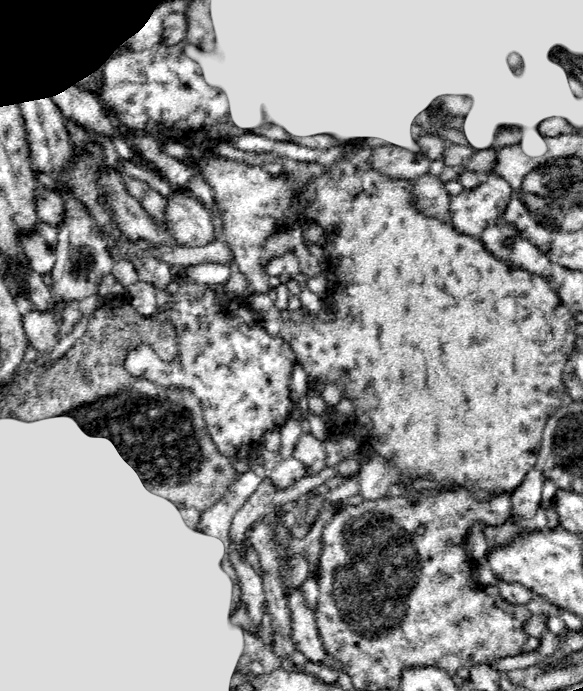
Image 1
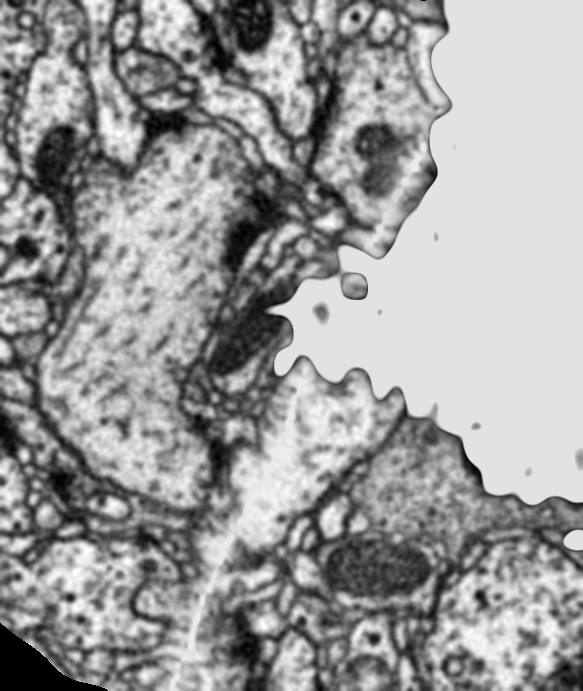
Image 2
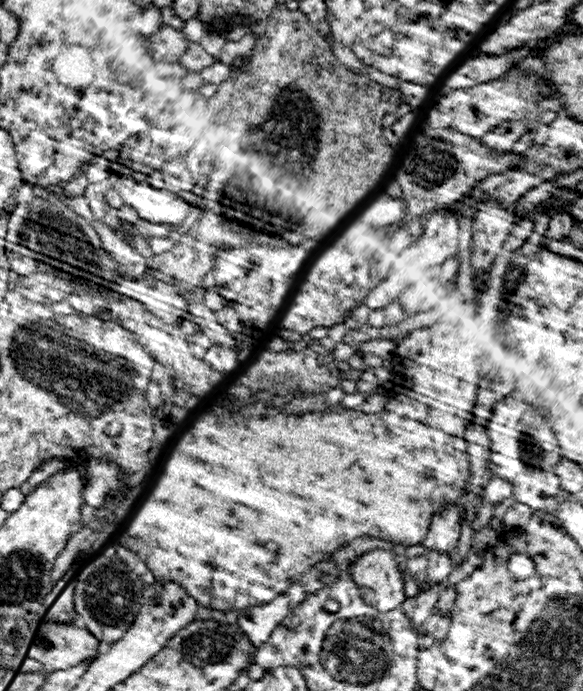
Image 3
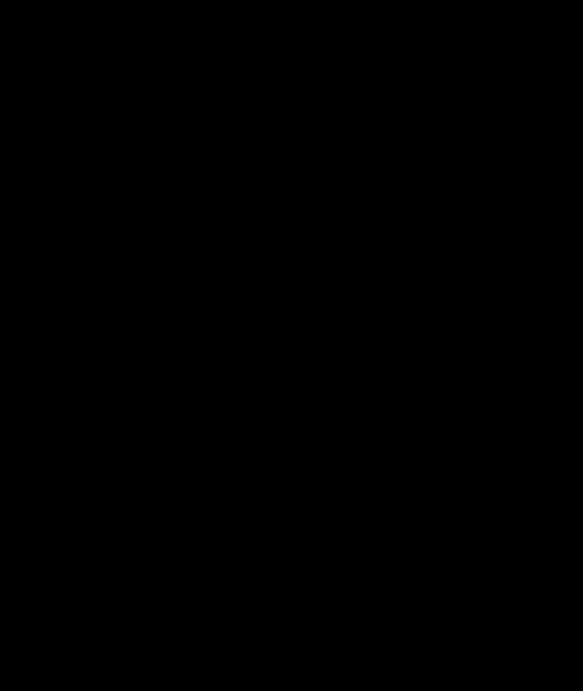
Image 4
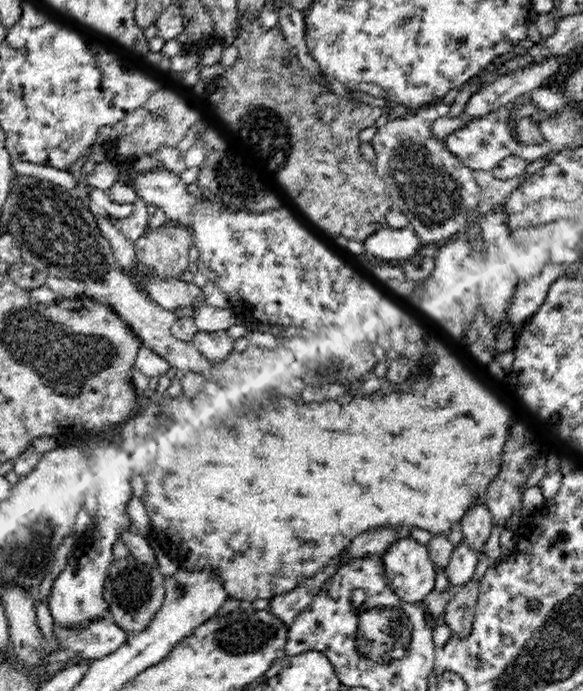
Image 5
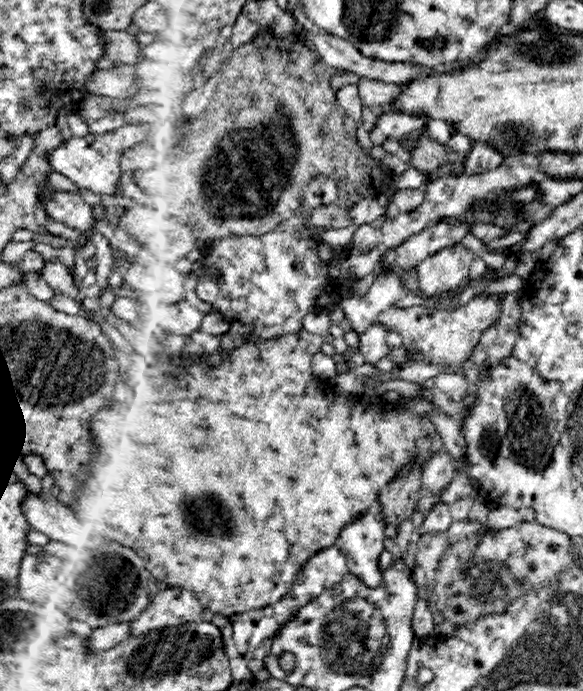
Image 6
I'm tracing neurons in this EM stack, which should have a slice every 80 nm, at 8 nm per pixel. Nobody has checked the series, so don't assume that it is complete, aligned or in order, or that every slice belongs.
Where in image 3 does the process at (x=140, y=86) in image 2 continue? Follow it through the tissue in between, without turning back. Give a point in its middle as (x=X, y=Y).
(x=108, y=597)

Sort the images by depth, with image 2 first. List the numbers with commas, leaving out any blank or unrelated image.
2, 5, 3, 1, 6

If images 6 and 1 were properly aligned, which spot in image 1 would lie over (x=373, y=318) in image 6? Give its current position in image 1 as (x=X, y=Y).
(x=249, y=276)

